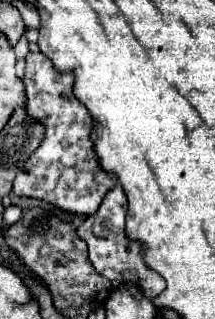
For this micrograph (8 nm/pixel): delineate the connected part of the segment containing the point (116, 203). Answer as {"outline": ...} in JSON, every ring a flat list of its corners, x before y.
{"outline":[[117,184,103,198,99,210,93,216,83,220,77,234,87,242,89,260,91,260,93,268,97,270,97,274,101,274,109,280,123,280,127,284,139,286,143,290,143,294,153,300,157,294,161,294,161,290,165,290,165,282,159,274,153,274,153,270,149,270,145,266,145,262,139,254,139,244,137,242,127,242,129,238,125,238,125,212,127,212,127,198,121,190,121,184]]}

